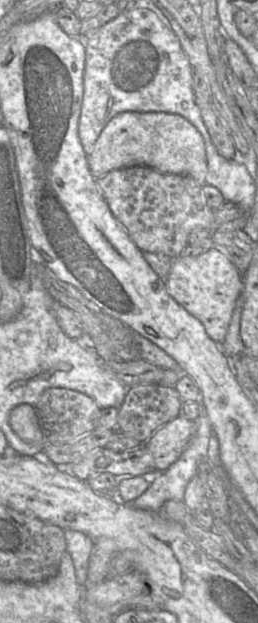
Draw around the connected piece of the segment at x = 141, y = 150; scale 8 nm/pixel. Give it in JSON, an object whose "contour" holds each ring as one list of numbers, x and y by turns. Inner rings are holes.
{"contour":[[122,112,113,117,99,135,93,151,87,156,92,176,98,179,112,170,147,166,166,174,187,175,199,186,206,185,208,171,205,143,199,131,185,118,164,112]]}

